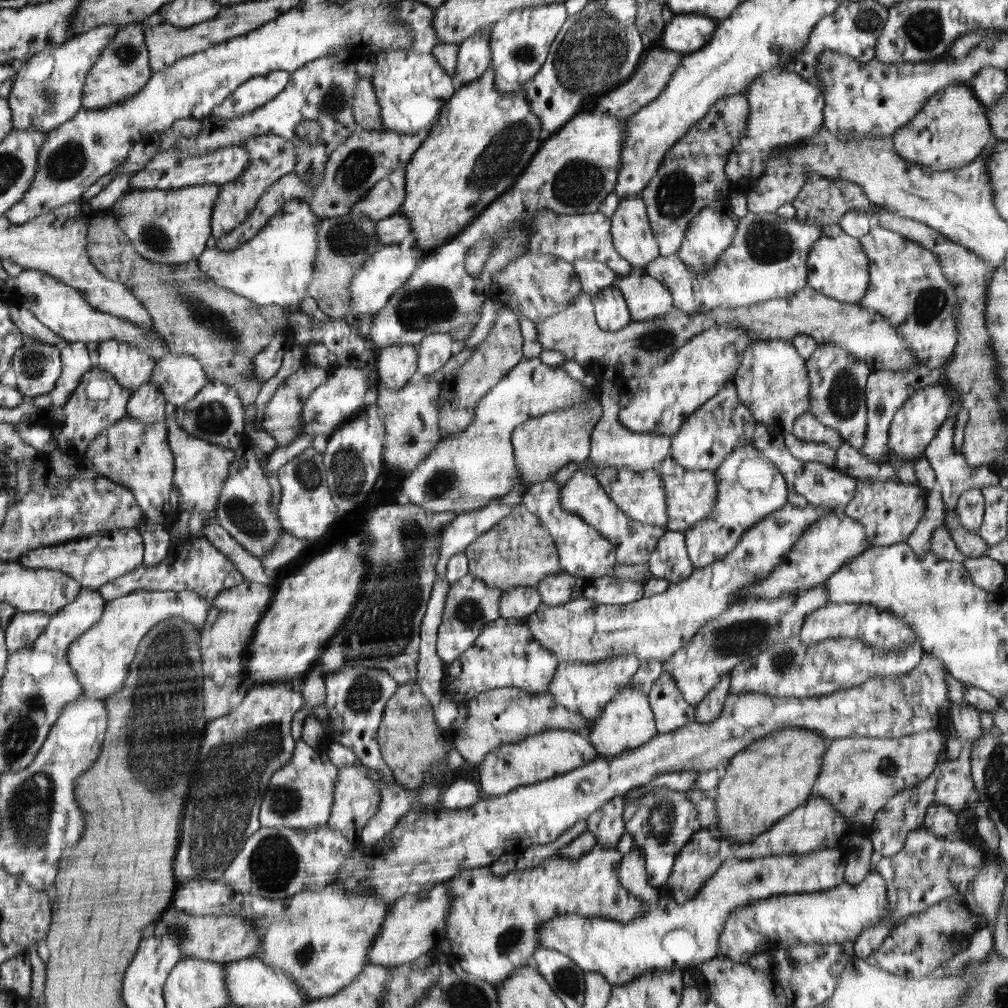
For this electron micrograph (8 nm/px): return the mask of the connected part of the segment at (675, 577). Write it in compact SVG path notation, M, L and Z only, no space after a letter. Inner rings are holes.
M665 531L657 539L646 565L652 578L663 578L669 583L685 580L693 568L686 553L684 534Z

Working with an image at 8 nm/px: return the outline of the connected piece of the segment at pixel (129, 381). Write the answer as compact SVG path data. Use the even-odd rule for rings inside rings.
M105 341L98 343L97 347L97 364L103 372L108 372L116 381L125 389L135 390L139 385L150 380L153 360L149 354L143 354L141 349L127 342Z

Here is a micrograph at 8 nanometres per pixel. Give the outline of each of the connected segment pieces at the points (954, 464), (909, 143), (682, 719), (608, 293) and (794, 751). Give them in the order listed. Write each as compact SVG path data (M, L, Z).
M954 399L950 404L945 420L939 425L935 436L933 436L931 442L925 447L923 452L924 458L927 460L930 468L933 469L936 486L939 488L944 510L946 510L946 512L954 510L957 499L964 490L971 488L981 489L986 486L997 485L998 482L998 477L992 469L987 468L985 465L980 465L972 469L965 463L960 451L953 449L953 443L951 443L953 422L955 422L955 414L961 409L961 401L959 399Z
M952 82L942 88L937 94L930 96L921 110L907 124L900 126L892 134L894 152L897 156L904 158L907 162L918 164L924 170L935 172L936 170L951 170L961 168L969 164L982 152L982 148L991 142L991 131L985 108L976 99L969 84L965 82Z
M667 672L655 680L647 700L657 734L671 733L694 720L694 708L683 701Z
M612 285L602 288L591 296L597 327L605 333L626 330L631 322L622 294Z
M783 728L772 730L765 737L756 739L749 746L735 753L729 760L724 770L724 775L716 784L713 794L713 808L717 815L717 834L715 837L731 841L747 842L758 834L765 832L777 819L784 817L802 805L812 792L814 780L819 774L822 758L827 744L826 740L813 730L805 728Z

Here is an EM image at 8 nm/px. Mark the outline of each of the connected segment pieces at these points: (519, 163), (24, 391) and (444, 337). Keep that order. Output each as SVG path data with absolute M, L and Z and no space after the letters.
M488 67L484 70L484 73L476 78L475 81L461 85L452 94L452 98L441 108L440 116L436 124L423 135L423 138L419 141L419 148L412 157L405 163L406 166L406 178L404 180L405 199L403 205L401 205L398 213L407 218L407 224L409 224L410 239L407 244L411 245L417 250L425 250L426 252L432 252L439 246L445 245L447 240L451 236L455 236L463 226L467 227L467 224L473 222L473 220L481 214L481 210L493 202L497 196L501 195L501 192L506 192L507 188L511 187L511 184L516 181L516 178L524 171L523 168L527 166L527 162L532 160L532 157L536 154L536 150L539 147L539 118L530 109L529 102L526 101L526 92L521 89L514 93L501 93L497 90L497 86L494 85L494 70Z
M25 337L24 340L24 343L13 353L9 364L15 374L16 389L24 397L36 397L48 393L56 384L57 377L60 376L60 346Z
M447 333L429 334L423 338L416 349L416 370L428 377L441 368L454 352L454 343Z

